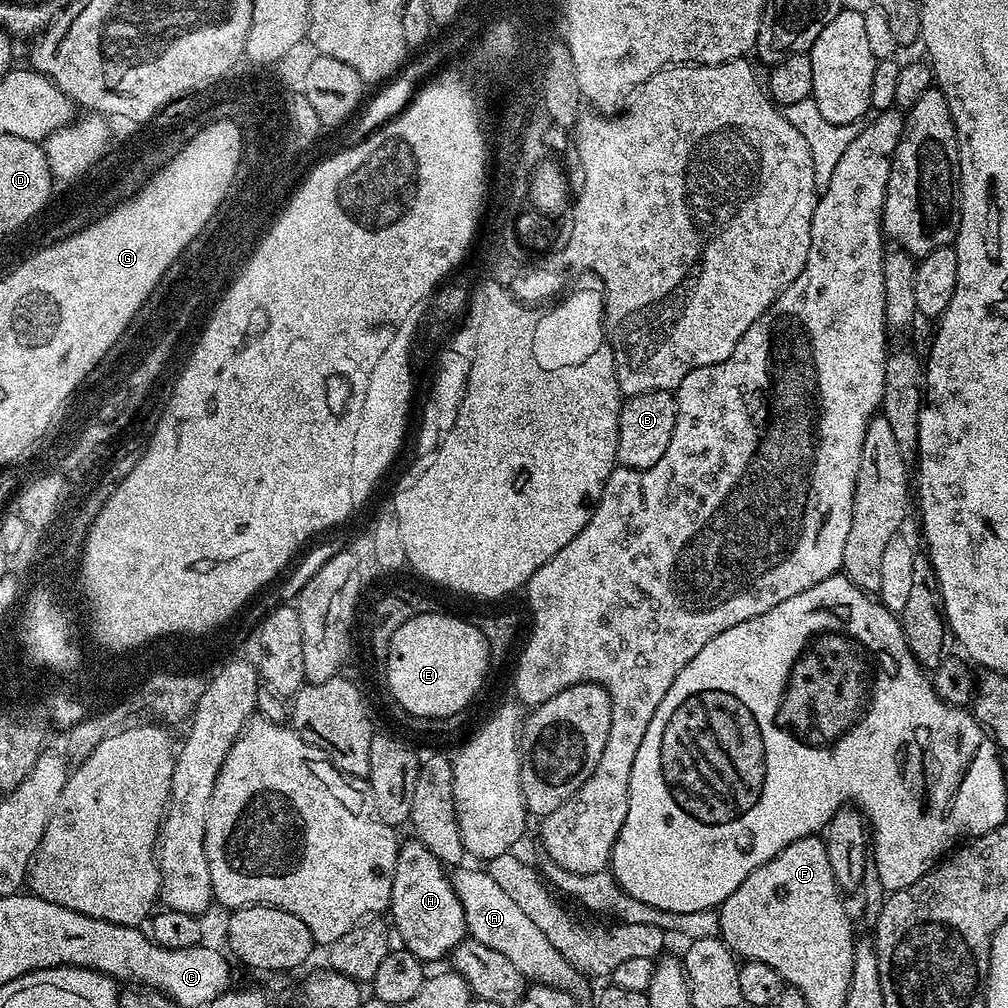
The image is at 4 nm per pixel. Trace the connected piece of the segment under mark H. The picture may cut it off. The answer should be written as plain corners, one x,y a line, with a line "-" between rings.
415,838
400,844
387,911
392,912
390,924
395,935
396,932
400,935
404,943
401,945
425,962
440,960
443,956
445,959
468,936
464,907
458,902
458,894
454,894
445,865

